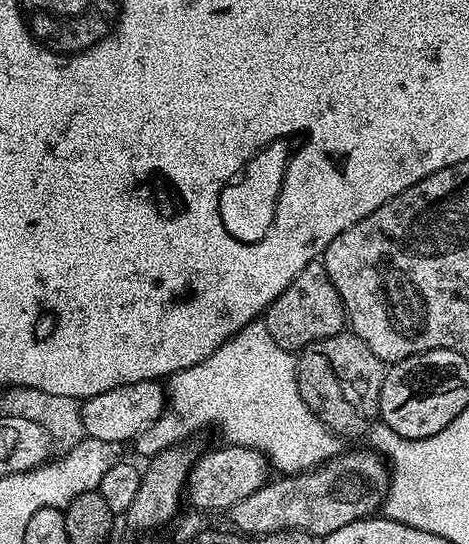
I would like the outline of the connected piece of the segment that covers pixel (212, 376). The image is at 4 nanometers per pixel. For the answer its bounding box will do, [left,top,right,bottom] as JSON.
[136,322,344,474]

